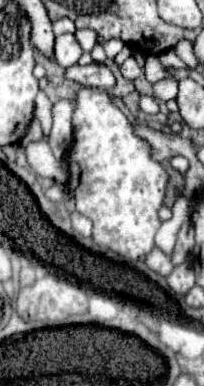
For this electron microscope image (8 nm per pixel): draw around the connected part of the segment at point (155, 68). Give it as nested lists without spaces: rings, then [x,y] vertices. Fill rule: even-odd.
[[[149,55],[143,69],[145,69],[145,77],[147,77],[149,83],[157,83],[157,81],[169,77],[169,71],[159,63],[157,55]]]

